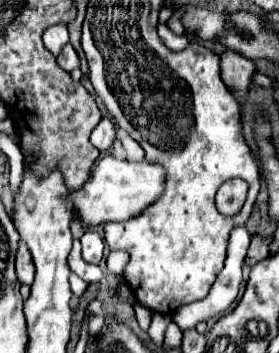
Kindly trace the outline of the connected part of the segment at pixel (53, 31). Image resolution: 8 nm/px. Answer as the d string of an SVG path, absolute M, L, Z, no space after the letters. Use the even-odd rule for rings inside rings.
M58 23L58 25L48 27L44 31L44 35L42 35L42 41L44 41L44 47L52 55L58 55L60 49L68 43L68 25L66 23Z

